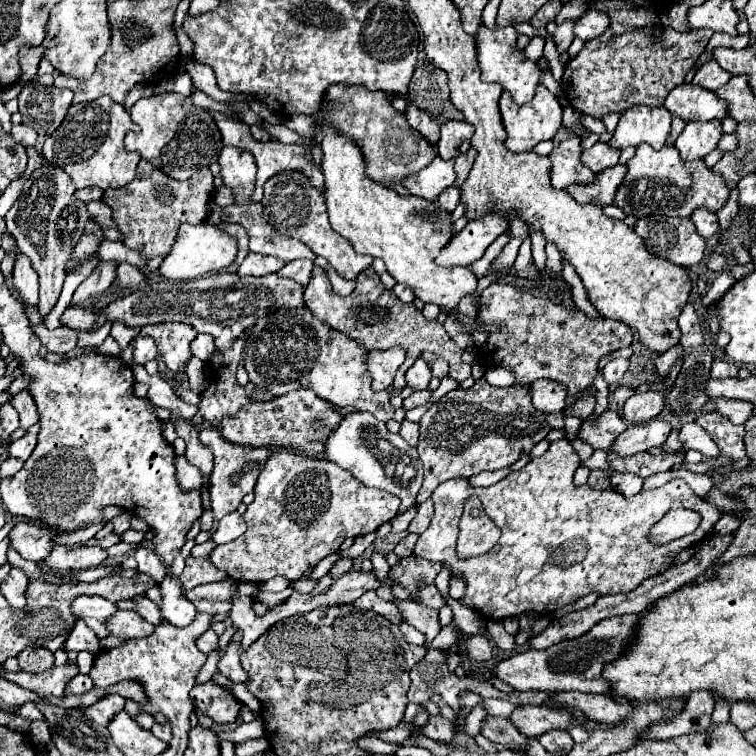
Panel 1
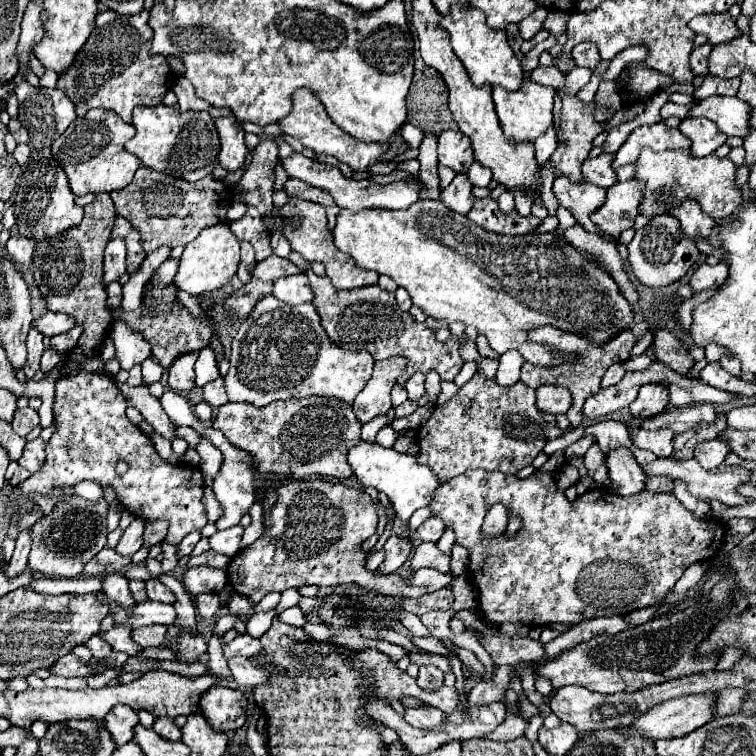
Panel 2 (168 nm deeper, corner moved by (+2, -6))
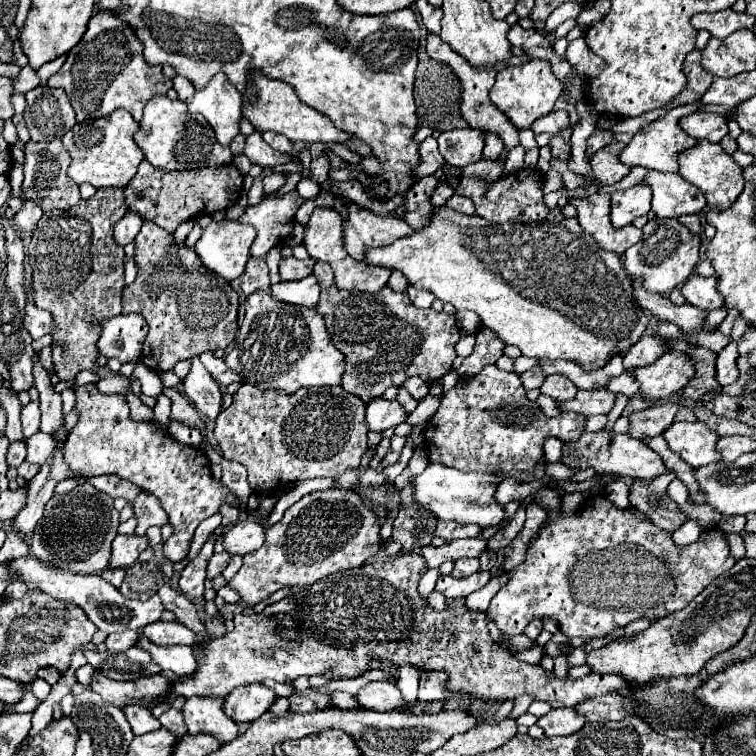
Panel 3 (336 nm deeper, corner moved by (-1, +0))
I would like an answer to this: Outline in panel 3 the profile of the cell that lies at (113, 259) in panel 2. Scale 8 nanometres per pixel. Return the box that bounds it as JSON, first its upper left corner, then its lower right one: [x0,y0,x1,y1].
[113,211,143,247]

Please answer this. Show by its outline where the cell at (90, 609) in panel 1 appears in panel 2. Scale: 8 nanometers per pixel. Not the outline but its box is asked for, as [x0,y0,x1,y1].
[102,627,142,657]

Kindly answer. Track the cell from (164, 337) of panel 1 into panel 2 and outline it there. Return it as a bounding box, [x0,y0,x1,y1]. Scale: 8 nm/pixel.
[168,353,198,391]

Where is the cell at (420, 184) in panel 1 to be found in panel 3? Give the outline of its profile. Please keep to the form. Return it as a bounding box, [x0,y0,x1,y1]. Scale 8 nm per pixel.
[245,131,293,167]

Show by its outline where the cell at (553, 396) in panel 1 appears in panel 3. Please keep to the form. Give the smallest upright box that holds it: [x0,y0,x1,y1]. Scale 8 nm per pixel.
[541,375,577,401]

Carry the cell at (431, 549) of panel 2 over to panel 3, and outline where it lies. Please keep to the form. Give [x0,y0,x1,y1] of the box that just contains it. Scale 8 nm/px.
[453,559,479,577]

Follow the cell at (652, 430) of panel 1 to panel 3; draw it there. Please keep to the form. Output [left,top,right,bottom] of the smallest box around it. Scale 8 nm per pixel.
[663,421,721,467]

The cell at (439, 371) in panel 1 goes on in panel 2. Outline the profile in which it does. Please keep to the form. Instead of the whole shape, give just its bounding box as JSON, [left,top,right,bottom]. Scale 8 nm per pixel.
[425,370,440,403]

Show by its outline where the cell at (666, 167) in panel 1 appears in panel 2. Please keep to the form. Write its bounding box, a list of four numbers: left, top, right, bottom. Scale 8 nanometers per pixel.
[636,149,742,219]

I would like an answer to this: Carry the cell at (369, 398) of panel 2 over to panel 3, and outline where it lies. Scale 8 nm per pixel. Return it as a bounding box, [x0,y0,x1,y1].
[365,397,407,433]

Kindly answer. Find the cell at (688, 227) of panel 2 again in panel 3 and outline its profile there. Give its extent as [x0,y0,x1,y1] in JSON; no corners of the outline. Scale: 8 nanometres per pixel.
[643,171,707,217]

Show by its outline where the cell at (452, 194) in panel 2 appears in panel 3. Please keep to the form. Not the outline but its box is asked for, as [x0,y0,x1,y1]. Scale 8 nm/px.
[447,193,475,215]

